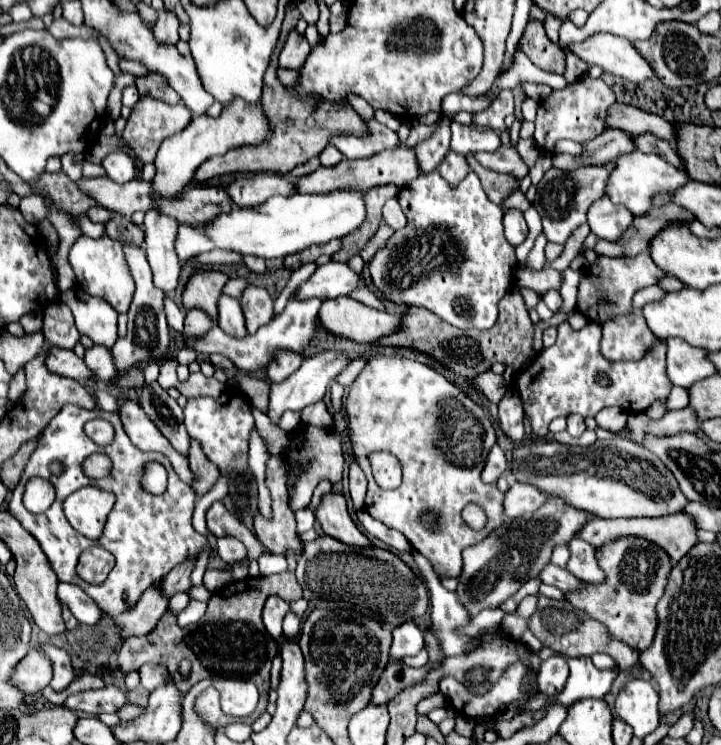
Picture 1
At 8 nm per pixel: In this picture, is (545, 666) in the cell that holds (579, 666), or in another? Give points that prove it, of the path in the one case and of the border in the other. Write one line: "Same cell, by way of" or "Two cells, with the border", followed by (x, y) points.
Two cells, with the border (537, 693), (544, 694), (545, 696), (556, 696), (564, 690), (569, 677), (569, 667), (561, 655)

